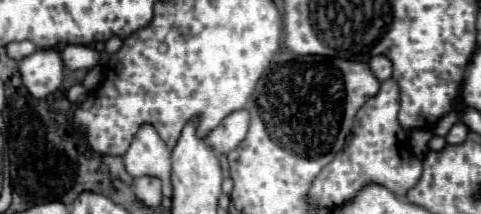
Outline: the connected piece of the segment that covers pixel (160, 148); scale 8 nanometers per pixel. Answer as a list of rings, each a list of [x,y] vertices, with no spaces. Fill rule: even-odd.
[[[141,125],[123,159],[133,177],[159,175],[159,179],[163,179],[163,195],[171,197],[171,149],[163,143],[153,125]]]

